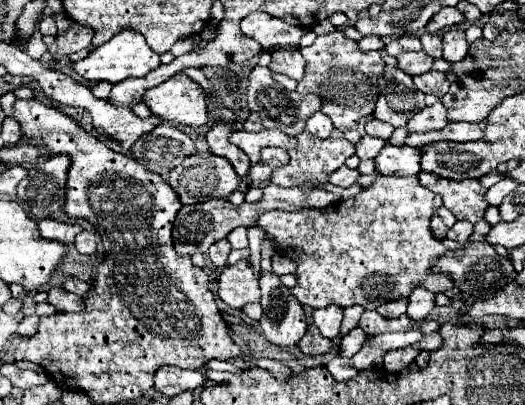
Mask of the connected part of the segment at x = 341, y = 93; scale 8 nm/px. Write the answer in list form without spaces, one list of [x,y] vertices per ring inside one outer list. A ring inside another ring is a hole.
[[[342,30],[318,36],[312,46],[300,48],[300,52],[308,64],[304,78],[298,82],[296,90],[302,94],[318,94],[322,98],[320,110],[330,116],[334,128],[338,128],[346,140],[358,144],[362,138],[358,134],[358,120],[374,112],[376,96],[380,96],[376,84],[386,68],[380,52],[362,52],[358,48],[358,42],[350,40]]]

